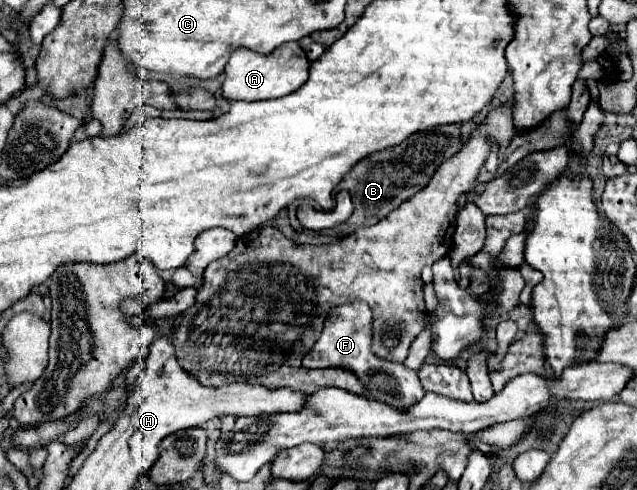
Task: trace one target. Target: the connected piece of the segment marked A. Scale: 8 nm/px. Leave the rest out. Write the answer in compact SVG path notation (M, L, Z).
M286 42L272 54L258 54L248 48L236 48L226 64L222 96L228 100L268 100L296 92L308 80L310 60L298 42Z

